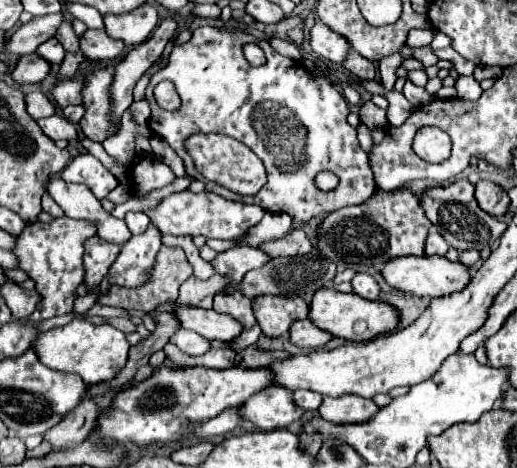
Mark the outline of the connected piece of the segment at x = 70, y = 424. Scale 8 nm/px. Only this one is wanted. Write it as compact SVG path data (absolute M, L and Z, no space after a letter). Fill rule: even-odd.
M85 398L71 414L67 414L63 418L63 422L59 422L59 426L51 428L45 434L45 440L55 448L73 448L81 442L85 442L91 434L91 428L95 424L97 416L97 406L93 404L93 400Z

